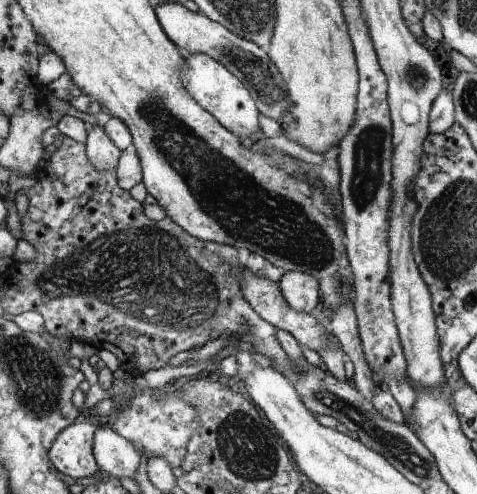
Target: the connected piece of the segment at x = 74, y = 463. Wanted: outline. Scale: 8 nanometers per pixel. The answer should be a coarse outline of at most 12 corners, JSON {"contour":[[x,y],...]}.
{"contour":[[96,420],[69,426],[48,458],[72,478],[103,475],[94,455]]}

